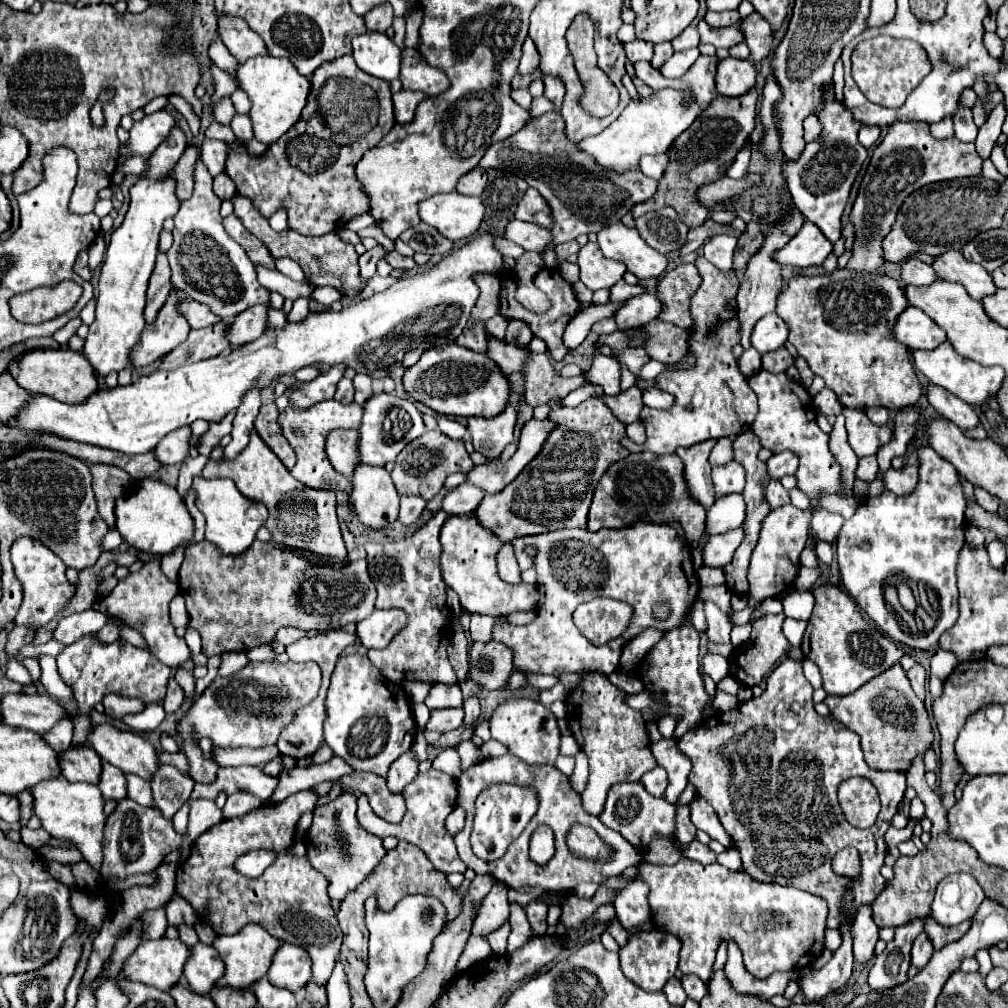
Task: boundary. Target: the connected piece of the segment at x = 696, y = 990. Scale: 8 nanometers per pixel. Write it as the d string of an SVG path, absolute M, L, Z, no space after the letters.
M683 975L681 983L683 983L683 989L685 989L687 997L691 997L695 1001L701 1001L705 997L705 993L707 993L705 983L697 975Z

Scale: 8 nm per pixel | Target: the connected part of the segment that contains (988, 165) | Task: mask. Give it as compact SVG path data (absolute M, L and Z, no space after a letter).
M990 159L984 160L982 163L982 175L985 175L985 177L989 177L989 179L993 179L995 183L1003 183L1005 180L1005 177L1001 175Z

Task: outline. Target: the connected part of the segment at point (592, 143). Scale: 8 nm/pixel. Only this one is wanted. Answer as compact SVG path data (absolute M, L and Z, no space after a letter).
M663 89L659 93L653 93L645 99L633 101L627 105L627 109L619 115L619 119L615 119L611 123L611 127L607 127L601 135L595 137L587 137L583 141L577 143L579 151L591 155L595 159L595 163L599 167L611 169L617 175L623 175L627 171L639 169L639 159L643 155L651 155L651 153L669 153L673 141L691 127L691 123L695 121L695 117L699 115L699 109L695 105L683 107L683 93L679 91L671 91L671 89Z

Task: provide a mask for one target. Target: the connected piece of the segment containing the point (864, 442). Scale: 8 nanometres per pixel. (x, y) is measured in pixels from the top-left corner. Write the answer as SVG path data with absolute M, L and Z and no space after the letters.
M843 409L843 415L847 417L849 445L859 459L875 455L879 447L891 441L891 435L893 435L891 427L877 427L869 419L859 415L859 411Z

